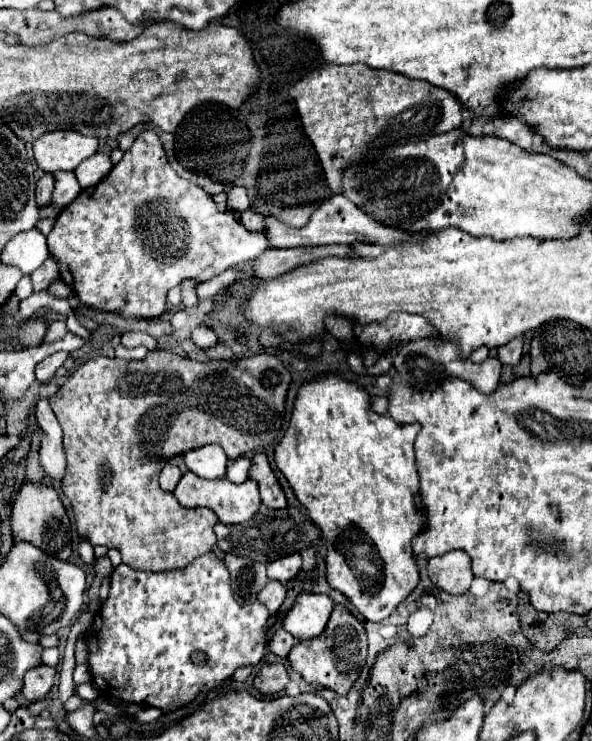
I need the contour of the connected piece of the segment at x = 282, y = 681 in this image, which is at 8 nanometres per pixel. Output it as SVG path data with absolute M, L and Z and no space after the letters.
M272 663L272 665L264 665L258 675L254 677L254 687L262 693L262 695L270 695L270 693L280 693L284 691L288 685L288 673L286 667L282 663Z

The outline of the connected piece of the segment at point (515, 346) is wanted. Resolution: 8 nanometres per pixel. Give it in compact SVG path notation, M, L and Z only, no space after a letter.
M512 339L512 343L506 343L498 349L498 359L504 365L518 365L522 357L522 339Z

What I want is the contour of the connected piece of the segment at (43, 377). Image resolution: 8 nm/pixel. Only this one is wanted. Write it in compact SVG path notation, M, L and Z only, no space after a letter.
M64 351L48 355L48 357L46 357L38 367L36 367L36 379L42 381L42 383L48 383L48 381L54 377L56 369L62 367L62 363L66 361L66 357L68 357L68 355L66 355Z

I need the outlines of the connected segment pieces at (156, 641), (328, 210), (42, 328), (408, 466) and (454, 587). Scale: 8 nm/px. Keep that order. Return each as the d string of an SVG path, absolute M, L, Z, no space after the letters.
M216 553L200 555L186 569L164 573L134 571L122 563L112 571L110 593L84 633L92 681L108 699L150 705L162 713L176 711L192 703L200 693L230 687L238 667L258 665L268 645L268 619L270 613L262 603L240 605L234 599L230 575Z
M334 195L328 199L328 203L322 203L314 213L306 227L292 229L280 223L274 217L266 217L266 237L272 247L310 247L310 245L330 245L330 243L378 243L378 245L392 245L392 243L408 243L414 233L400 231L394 227L384 227L384 223L376 223L370 215L366 215L360 207L356 207L350 199L342 195Z
M32 321L32 323L24 325L24 327L20 327L18 333L16 333L16 337L22 339L26 347L40 345L42 339L44 339L44 335L46 335L46 329L48 329L48 325L44 321Z
M338 375L304 383L294 403L290 427L274 451L274 461L294 489L296 499L308 509L312 523L322 531L320 539L326 545L328 585L346 595L368 621L384 621L420 581L412 551L412 539L420 535L426 525L414 457L414 439L420 425L396 423L386 415L372 413L368 405L368 393Z
M450 551L428 561L428 575L432 583L448 593L466 593L474 579L470 559L464 551Z

